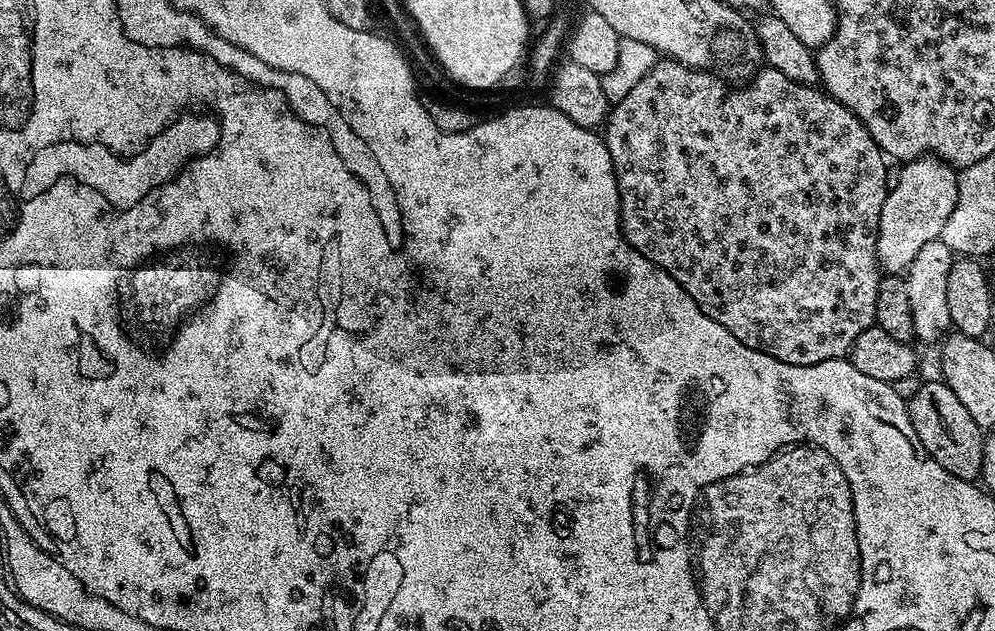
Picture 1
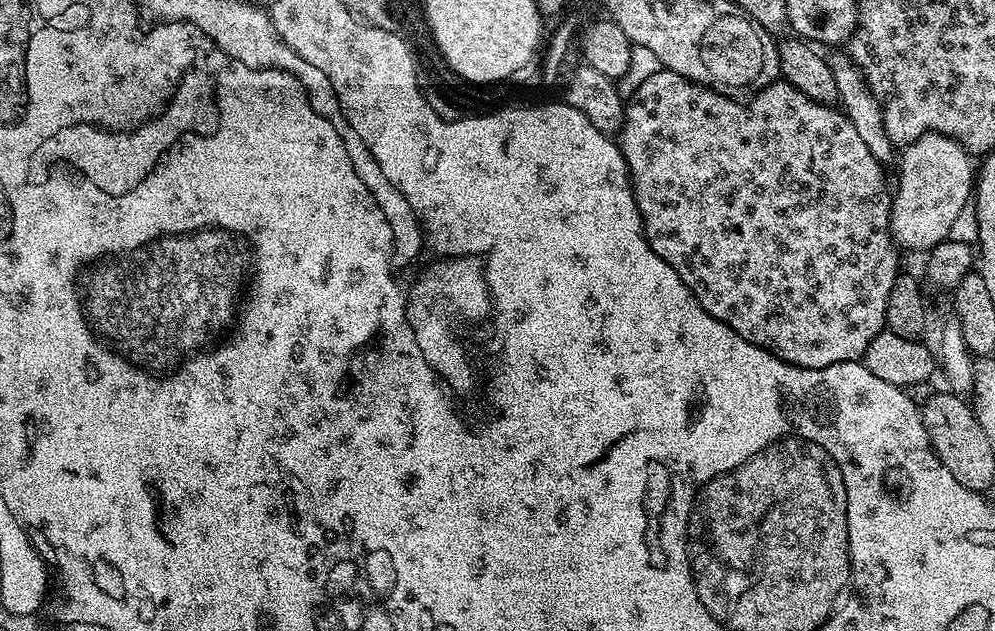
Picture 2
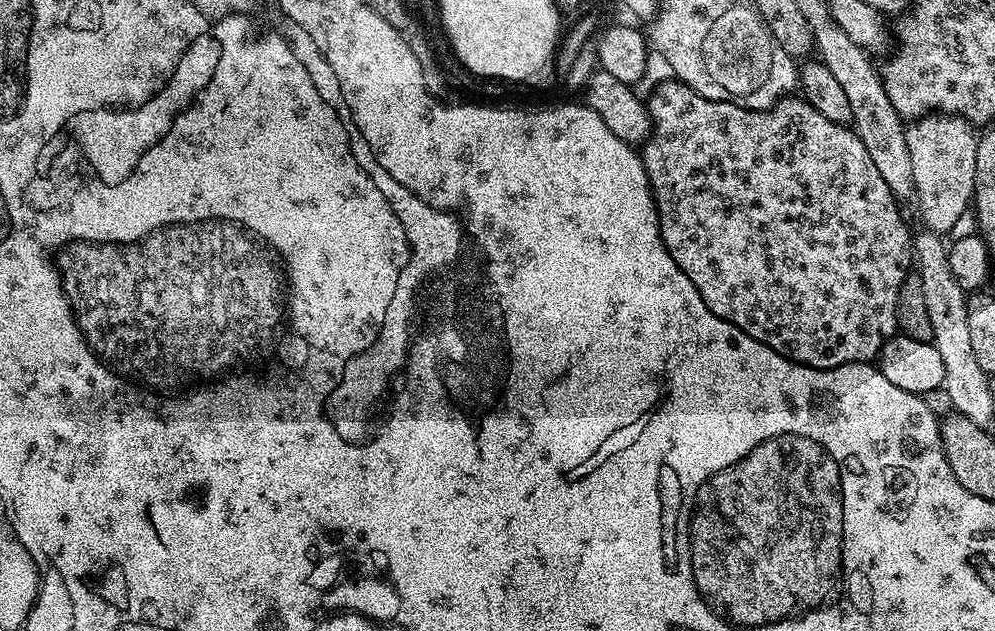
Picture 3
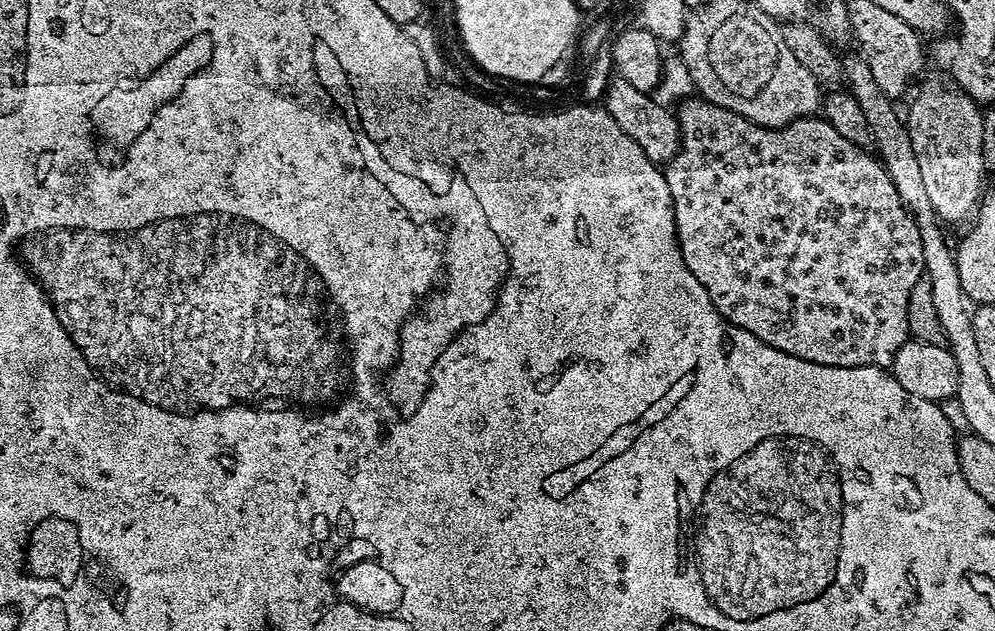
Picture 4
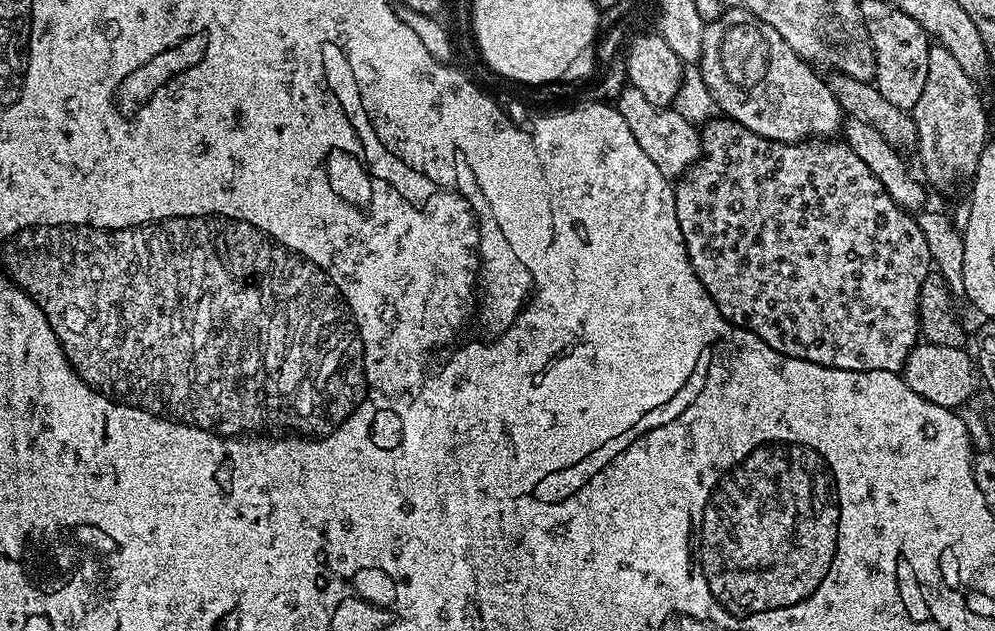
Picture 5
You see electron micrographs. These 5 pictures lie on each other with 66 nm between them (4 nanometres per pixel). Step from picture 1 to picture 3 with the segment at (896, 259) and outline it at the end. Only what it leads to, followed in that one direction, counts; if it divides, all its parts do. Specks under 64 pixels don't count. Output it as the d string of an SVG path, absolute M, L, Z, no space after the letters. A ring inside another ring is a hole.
M929 114L907 125L906 146L910 146L910 163L914 165L914 186L916 187L914 204L920 207L920 220L924 223L921 225L927 231L941 234L951 233L954 222L958 222L958 218L962 218L962 214L969 211L973 203L976 138L977 133L973 125L961 116Z

